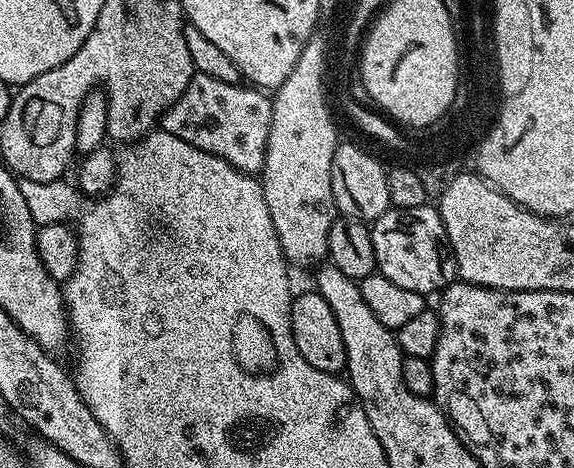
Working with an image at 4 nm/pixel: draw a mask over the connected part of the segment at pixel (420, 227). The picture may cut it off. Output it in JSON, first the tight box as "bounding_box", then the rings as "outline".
{"bounding_box":[371,205,458,296],"outline":[[[426,205],[415,209],[390,206],[380,217],[372,220],[371,241],[375,245],[377,271],[403,289],[428,296],[429,291],[440,293],[458,278],[457,262],[449,247],[449,238],[436,206]]]}

